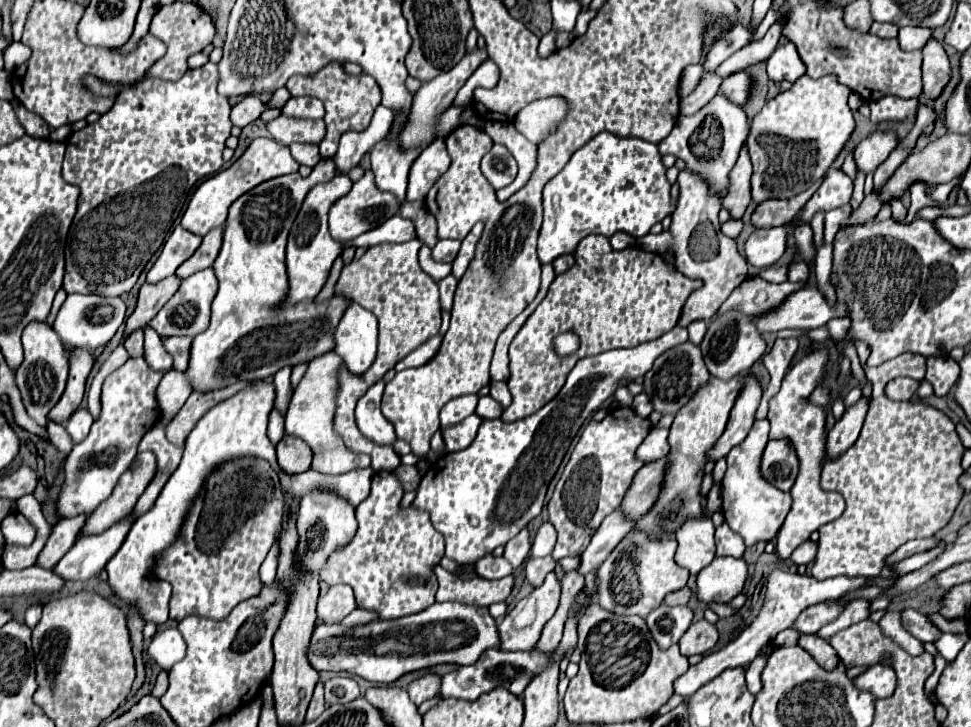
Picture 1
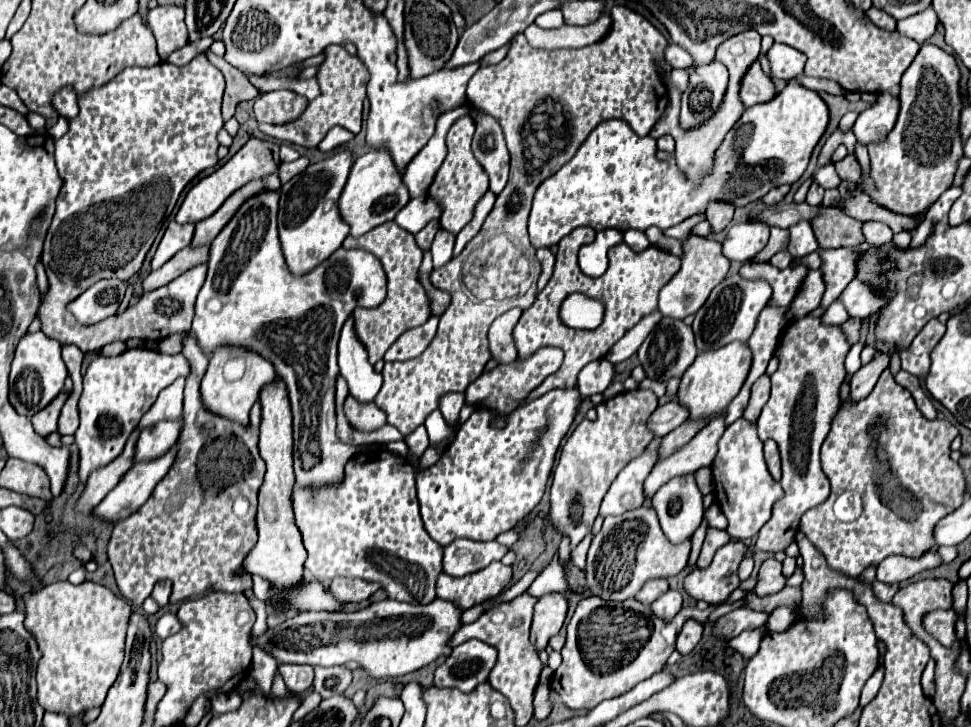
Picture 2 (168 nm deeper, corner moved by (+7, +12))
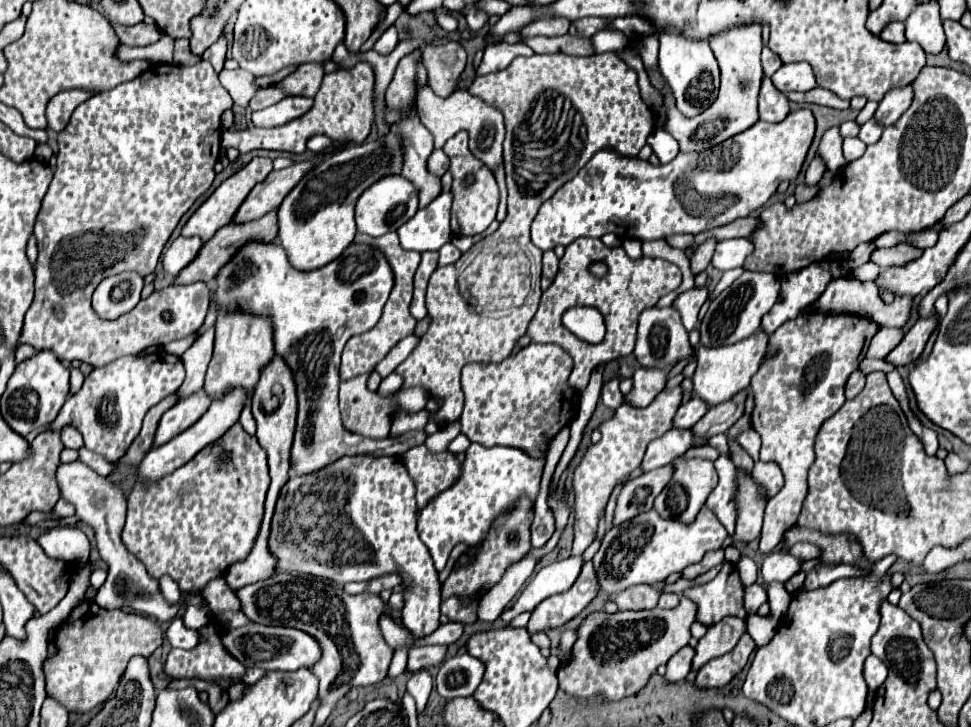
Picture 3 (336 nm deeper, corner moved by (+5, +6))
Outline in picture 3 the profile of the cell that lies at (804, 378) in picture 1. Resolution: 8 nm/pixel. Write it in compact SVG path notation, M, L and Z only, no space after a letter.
M807 312L799 314L793 320L787 320L783 326L779 326L771 334L771 348L769 358L761 364L755 378L751 378L751 390L755 398L753 414L751 414L751 428L761 436L761 462L775 462L785 478L785 486L777 496L773 496L765 506L765 518L763 518L763 530L761 530L761 552L771 552L777 548L777 544L783 540L785 530L795 526L799 518L799 510L803 504L803 498L807 496L807 470L811 462L815 460L813 442L821 428L821 424L831 418L845 402L845 382L847 378L859 368L859 362L863 358L865 344L879 332L879 326L863 318L859 314L821 314L821 312Z

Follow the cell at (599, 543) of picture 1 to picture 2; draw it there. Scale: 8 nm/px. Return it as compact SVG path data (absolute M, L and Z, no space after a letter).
M655 438L649 448L645 450L645 454L641 454L639 458L631 460L615 478L615 482L611 484L609 492L605 494L603 502L601 502L601 510L599 516L607 518L607 516L619 516L627 510L635 510L643 504L643 482L645 476L649 476L649 472L653 470L655 464L655 452L657 452L657 444L661 442L661 438Z

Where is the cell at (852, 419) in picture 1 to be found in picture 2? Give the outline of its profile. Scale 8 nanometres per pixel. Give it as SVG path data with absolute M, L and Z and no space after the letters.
M883 354L879 358L873 358L867 366L861 366L853 378L851 378L851 392L849 392L849 400L853 402L859 402L863 398L869 396L869 392L873 390L879 374L885 370L885 366L889 366L889 360L891 356L889 354Z

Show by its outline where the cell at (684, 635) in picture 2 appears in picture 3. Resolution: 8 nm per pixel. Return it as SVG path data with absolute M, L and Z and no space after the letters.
M685 646L685 648L681 648L681 650L667 662L667 672L665 672L663 678L665 678L669 684L681 682L681 680L689 674L689 670L691 670L691 654L695 654L693 648L691 648L691 646Z

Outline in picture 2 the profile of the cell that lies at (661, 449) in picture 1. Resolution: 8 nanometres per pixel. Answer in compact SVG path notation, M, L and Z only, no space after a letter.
M667 402L659 406L651 418L647 420L647 428L653 432L653 436L667 436L671 430L681 426L687 420L687 410L677 402Z

